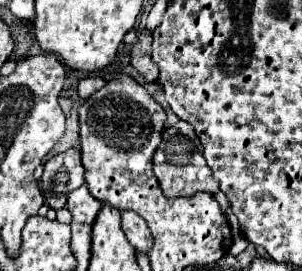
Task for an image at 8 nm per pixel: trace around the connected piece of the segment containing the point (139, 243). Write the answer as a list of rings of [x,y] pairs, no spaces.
[[[124,211],[122,213],[122,229],[136,251],[146,255],[148,249],[152,249],[152,245],[154,245],[152,233],[140,215],[136,215],[134,211]]]

